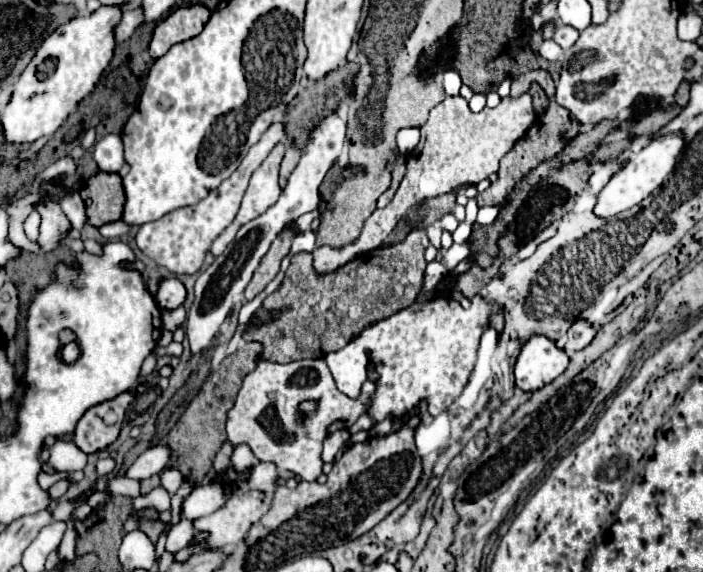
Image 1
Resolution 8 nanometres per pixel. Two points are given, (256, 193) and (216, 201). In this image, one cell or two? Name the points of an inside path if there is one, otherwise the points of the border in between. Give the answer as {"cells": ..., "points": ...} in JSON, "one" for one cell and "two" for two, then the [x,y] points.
{"cells":"two","points":[[210,252],[213,242],[229,224],[233,223],[235,216],[237,216],[253,172],[261,166],[271,153],[271,150],[279,142],[287,140]]}

